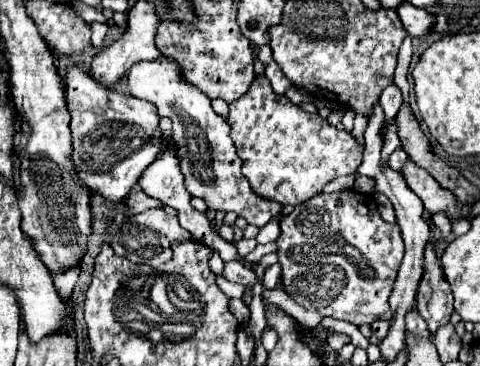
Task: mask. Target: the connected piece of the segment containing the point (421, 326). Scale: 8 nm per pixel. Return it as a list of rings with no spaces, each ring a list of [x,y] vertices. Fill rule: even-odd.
[[[412,310],[412,312],[406,316],[406,328],[408,328],[408,332],[412,332],[414,336],[420,336],[420,338],[432,338],[428,326],[424,324],[422,316],[420,316],[416,310]]]

